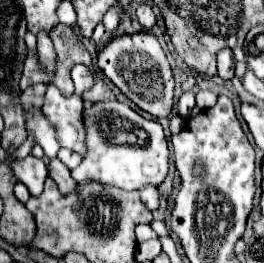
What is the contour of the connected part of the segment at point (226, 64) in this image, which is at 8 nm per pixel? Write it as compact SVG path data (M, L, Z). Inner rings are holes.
M224 48L218 52L218 76L222 80L234 78L234 56L232 56L230 48Z

